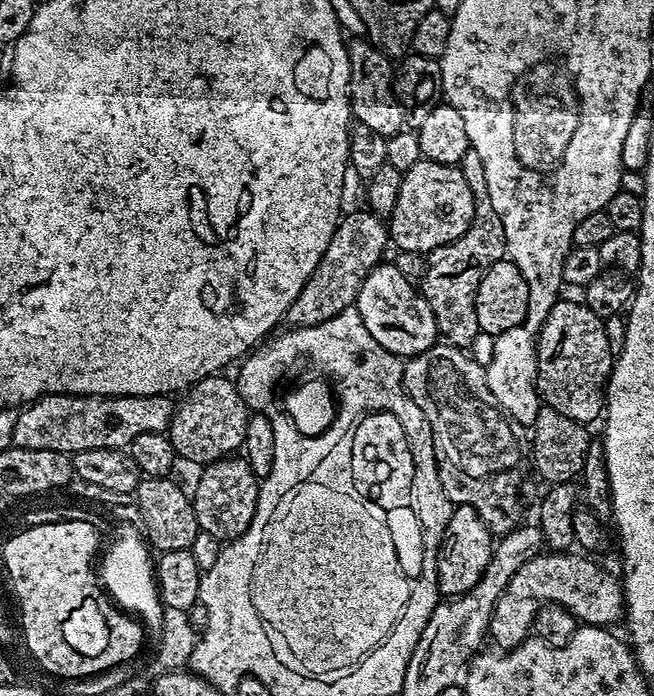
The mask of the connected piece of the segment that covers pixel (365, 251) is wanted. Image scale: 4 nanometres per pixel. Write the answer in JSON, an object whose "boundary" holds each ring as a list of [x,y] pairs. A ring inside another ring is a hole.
{"boundary":[[[363,211],[341,215],[334,238],[330,238],[330,246],[326,246],[326,254],[322,254],[314,274],[310,274],[306,286],[302,286],[298,298],[288,308],[286,320],[292,328],[318,326],[334,318],[334,314],[353,307],[366,274],[385,259],[384,251],[390,248],[388,225],[375,212]]]}

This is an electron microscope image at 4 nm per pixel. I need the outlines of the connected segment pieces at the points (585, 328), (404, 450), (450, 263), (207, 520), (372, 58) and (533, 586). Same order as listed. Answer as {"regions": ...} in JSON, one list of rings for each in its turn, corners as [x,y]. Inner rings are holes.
{"regions":[[[[562,298],[540,328],[536,353],[541,401],[579,424],[588,426],[591,420],[599,421],[606,407],[608,376],[614,363],[605,321],[579,299]]],[[[389,412],[368,413],[353,425],[349,442],[348,480],[358,494],[367,500],[369,505],[384,512],[390,508],[410,506],[413,503],[413,452],[406,441],[405,428],[397,416]]],[[[470,150],[460,159],[458,167],[470,182],[470,190],[474,194],[474,218],[466,234],[427,253],[428,269],[425,270],[424,277],[418,280],[418,287],[434,314],[437,333],[452,347],[468,350],[476,336],[481,335],[476,309],[478,286],[486,269],[494,266],[494,262],[505,259],[508,247],[502,218],[498,218],[490,202],[490,190],[486,190],[486,170],[482,166],[482,158],[478,158],[478,154]]],[[[233,454],[223,460],[216,460],[213,464],[203,465],[199,472],[200,481],[197,482],[196,489],[191,489],[190,495],[200,530],[221,542],[236,540],[246,534],[258,506],[261,485],[254,470],[250,470],[248,461],[243,455]]],[[[349,39],[347,41],[350,58],[350,86],[348,97],[352,115],[356,124],[374,130],[374,134],[390,137],[405,131],[404,111],[392,89],[393,61],[385,52],[379,52],[367,39]]],[[[549,551],[534,557],[530,562],[510,578],[506,590],[494,606],[492,621],[488,627],[490,640],[497,649],[517,648],[523,640],[529,639],[532,623],[538,610],[544,604],[560,604],[580,624],[597,626],[616,626],[625,615],[624,589],[621,581],[616,580],[604,568],[595,564],[595,559],[587,555],[575,556],[575,551]],[[588,559],[588,560],[587,560]]]]}

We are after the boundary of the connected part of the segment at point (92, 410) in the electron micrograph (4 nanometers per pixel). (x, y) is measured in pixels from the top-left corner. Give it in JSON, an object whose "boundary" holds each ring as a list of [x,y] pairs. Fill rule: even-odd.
{"boundary":[[[70,394],[39,396],[31,404],[23,405],[16,412],[12,447],[26,450],[54,450],[69,454],[82,450],[127,449],[128,444],[134,442],[134,438],[138,438],[138,434],[167,433],[173,411],[174,400],[168,394],[163,396],[71,396]]]}

